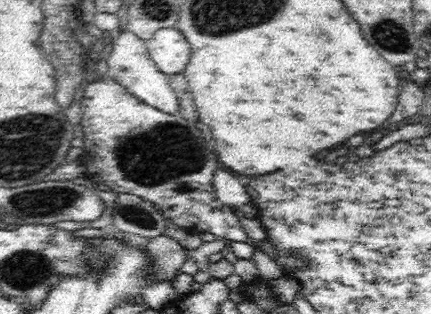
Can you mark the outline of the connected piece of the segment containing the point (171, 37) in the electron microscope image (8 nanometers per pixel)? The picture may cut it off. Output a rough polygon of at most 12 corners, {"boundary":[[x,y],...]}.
{"boundary":[[177,27],[145,41],[149,56],[167,76],[183,73],[191,56]]}

